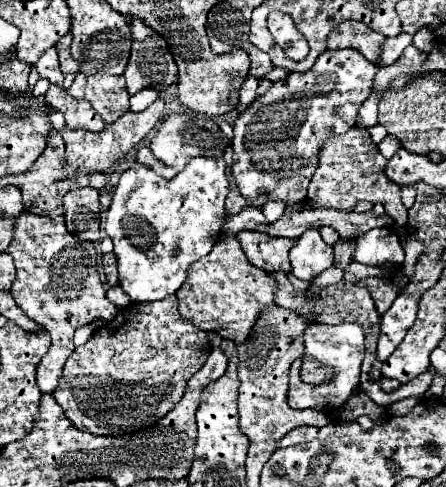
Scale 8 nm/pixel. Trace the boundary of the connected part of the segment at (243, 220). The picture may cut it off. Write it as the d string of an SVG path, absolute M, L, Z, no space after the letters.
M246 207L242 213L228 217L222 231L224 231L224 235L236 237L240 231L262 231L262 233L266 233L270 225L272 223L266 221L266 217L264 217L264 213L260 209Z

